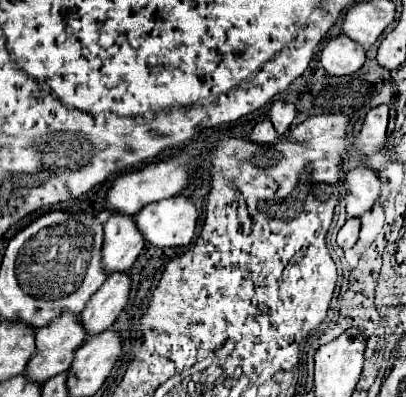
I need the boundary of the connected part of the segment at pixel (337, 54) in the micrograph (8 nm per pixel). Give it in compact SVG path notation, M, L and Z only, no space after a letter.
M338 35L326 43L320 61L328 75L352 75L364 65L364 49L358 43L352 43L350 37Z

